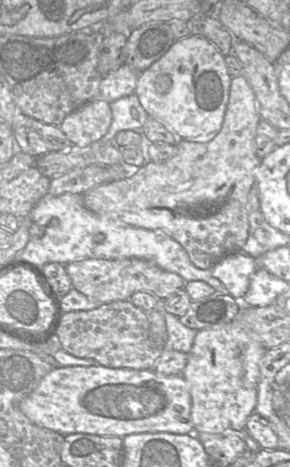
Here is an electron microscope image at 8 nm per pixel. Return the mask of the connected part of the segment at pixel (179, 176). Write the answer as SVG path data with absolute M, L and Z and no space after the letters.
M243 75L233 77L224 121L212 140L202 143L177 140L176 152L170 159L163 162L146 161L124 178L92 188L82 194L83 203L102 218L167 234L186 250L197 268L211 269L221 258L241 252L248 238L248 193L255 185L255 168L261 161L255 153L255 135L260 120L255 94L249 82Z

